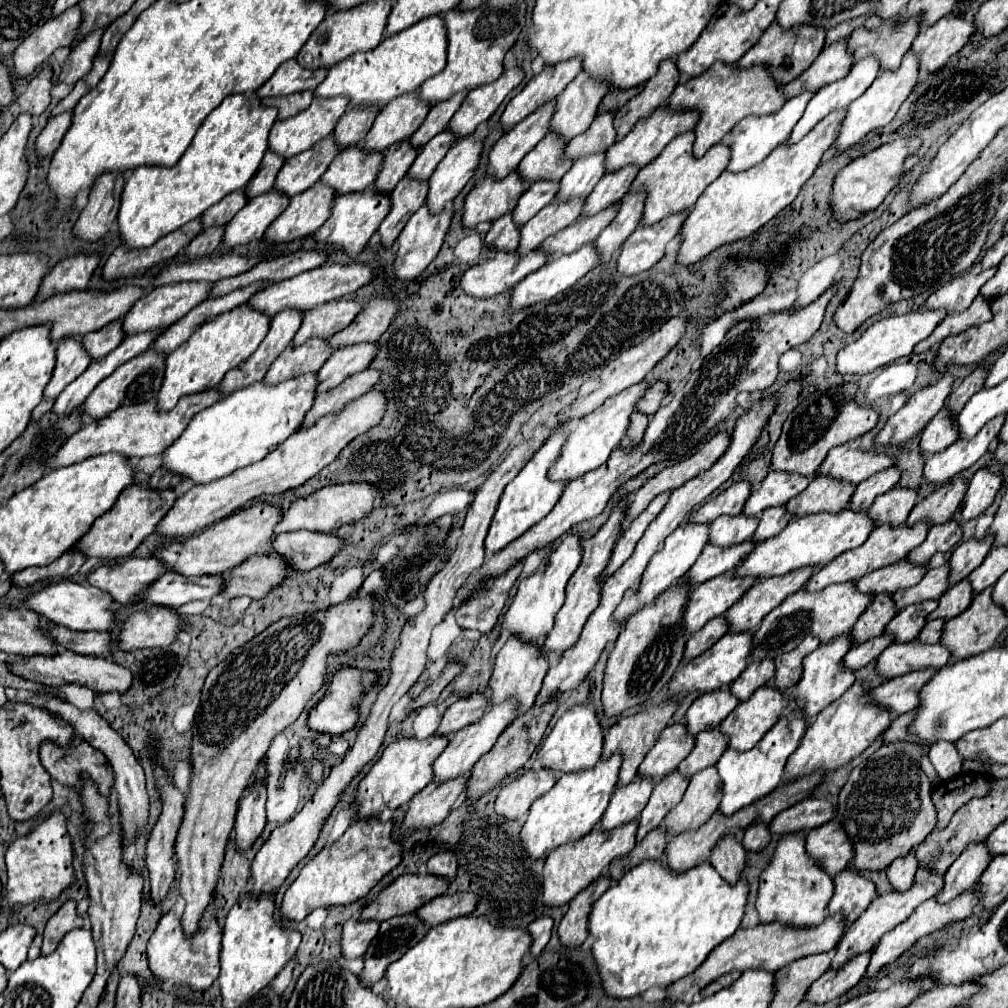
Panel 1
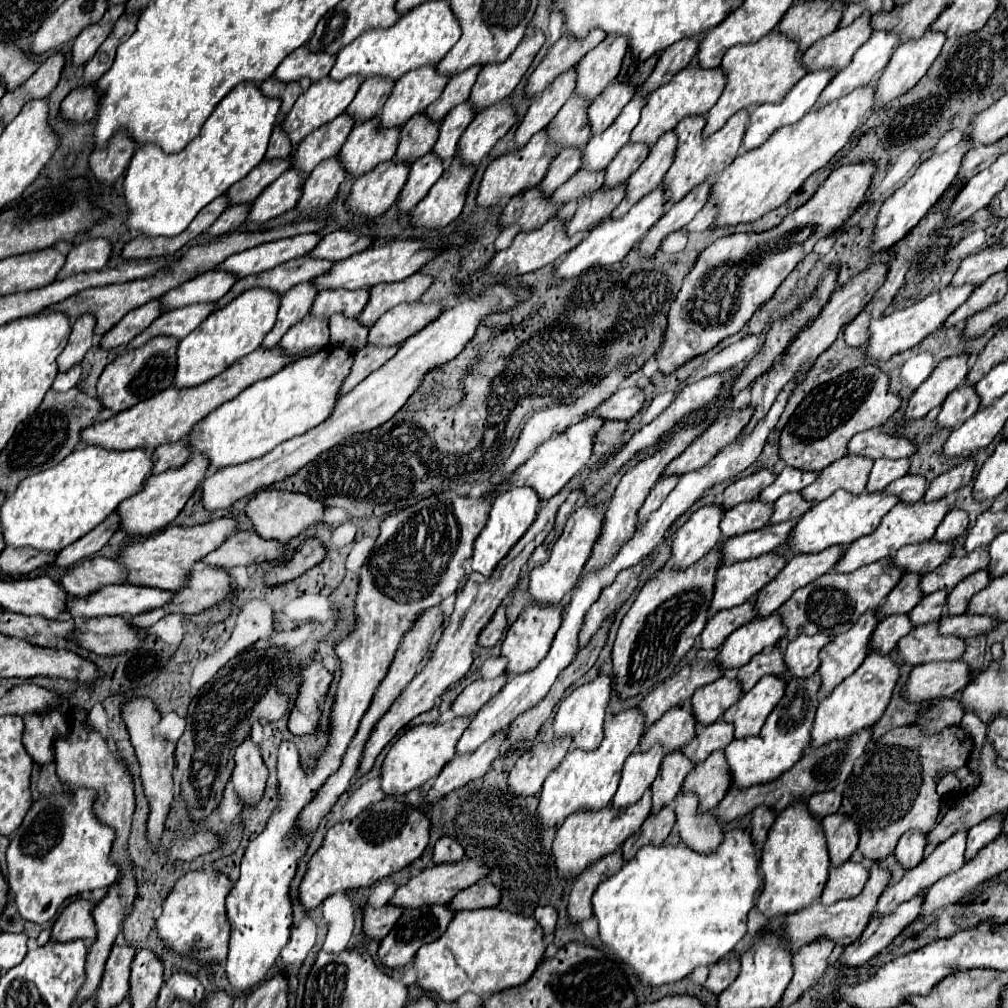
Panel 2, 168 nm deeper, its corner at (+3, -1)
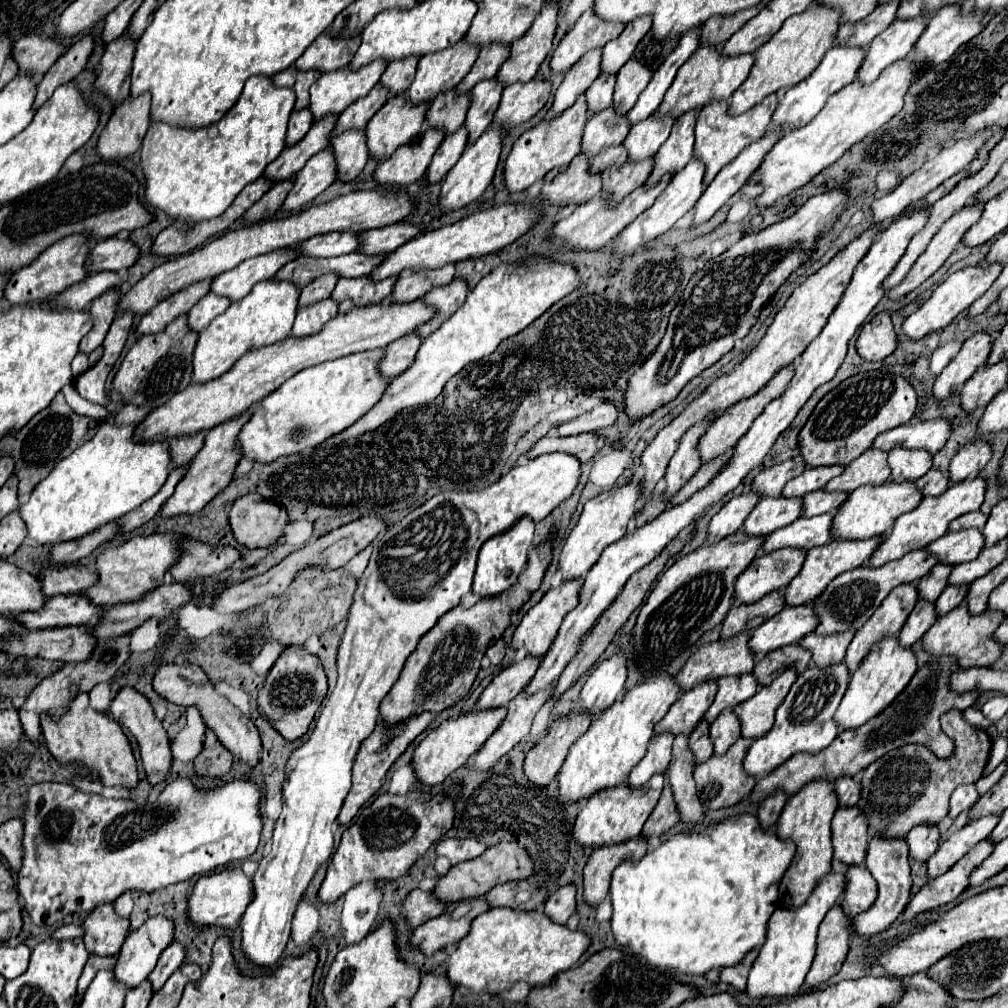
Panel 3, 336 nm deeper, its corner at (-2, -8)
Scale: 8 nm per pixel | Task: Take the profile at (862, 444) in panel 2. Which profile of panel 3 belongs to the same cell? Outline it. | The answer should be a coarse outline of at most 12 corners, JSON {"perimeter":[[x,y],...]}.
{"perimeter":[[928,420],[882,432],[872,448],[926,450],[946,444],[950,422]]}

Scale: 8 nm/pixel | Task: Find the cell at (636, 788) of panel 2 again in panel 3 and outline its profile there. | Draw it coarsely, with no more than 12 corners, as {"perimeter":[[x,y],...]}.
{"perimeter":[[674,736],[650,740],[646,756],[630,772],[628,786],[640,788],[672,760]]}

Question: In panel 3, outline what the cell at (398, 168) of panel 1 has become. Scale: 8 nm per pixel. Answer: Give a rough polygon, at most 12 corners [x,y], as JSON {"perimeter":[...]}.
{"perimeter":[[438,94],[426,126],[450,136],[464,124],[470,96]]}

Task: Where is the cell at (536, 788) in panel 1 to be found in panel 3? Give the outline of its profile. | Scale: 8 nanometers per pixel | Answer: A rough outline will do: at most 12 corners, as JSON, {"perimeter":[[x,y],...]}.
{"perimeter":[[570,712],[526,754],[526,778],[548,786],[590,714]]}

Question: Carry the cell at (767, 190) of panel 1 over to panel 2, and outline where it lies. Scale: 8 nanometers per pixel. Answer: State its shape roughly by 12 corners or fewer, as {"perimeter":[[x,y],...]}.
{"perimeter":[[875,85],[809,111],[715,179],[715,225],[783,205],[847,145]]}

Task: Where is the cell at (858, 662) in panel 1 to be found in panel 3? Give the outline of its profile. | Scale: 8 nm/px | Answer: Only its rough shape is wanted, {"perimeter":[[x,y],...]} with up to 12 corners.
{"perimeter":[[918,600],[898,634],[910,648],[936,622],[934,604]]}

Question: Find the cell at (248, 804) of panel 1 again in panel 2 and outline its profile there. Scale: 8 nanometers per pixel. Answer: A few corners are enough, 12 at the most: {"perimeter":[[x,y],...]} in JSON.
{"perimeter":[[247,737],[231,775],[245,805],[263,797],[267,767]]}

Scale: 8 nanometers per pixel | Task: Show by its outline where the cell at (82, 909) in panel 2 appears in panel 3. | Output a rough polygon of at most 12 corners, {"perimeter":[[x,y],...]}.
{"perimeter":[[102,904],[80,926],[88,952],[118,954],[128,920]]}

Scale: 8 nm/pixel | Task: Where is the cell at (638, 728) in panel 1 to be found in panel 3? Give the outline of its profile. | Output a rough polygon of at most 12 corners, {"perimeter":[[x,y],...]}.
{"perimeter":[[752,632],[698,648],[676,674],[680,694],[722,676],[750,674]]}

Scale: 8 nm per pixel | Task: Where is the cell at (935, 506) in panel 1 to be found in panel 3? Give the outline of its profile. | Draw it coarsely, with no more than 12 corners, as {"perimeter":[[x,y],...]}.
{"perimeter":[[984,440],[966,444],[950,464],[950,482],[968,480],[992,458]]}

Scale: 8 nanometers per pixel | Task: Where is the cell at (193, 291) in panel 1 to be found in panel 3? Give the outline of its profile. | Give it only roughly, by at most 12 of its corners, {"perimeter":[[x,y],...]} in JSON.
{"perimeter":[[282,248],[216,276],[210,292],[238,302],[270,280],[294,252]]}

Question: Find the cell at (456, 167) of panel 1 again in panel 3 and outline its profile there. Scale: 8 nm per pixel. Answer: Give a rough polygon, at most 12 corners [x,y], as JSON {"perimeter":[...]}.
{"perimeter":[[542,80],[504,88],[492,124],[504,134],[548,102]]}

